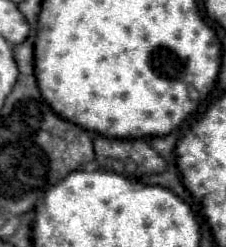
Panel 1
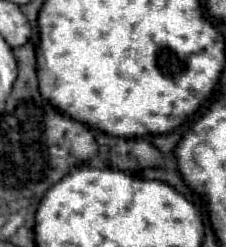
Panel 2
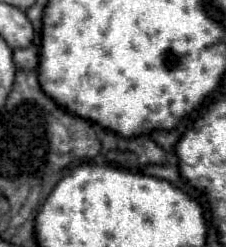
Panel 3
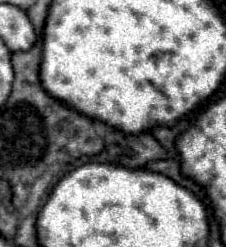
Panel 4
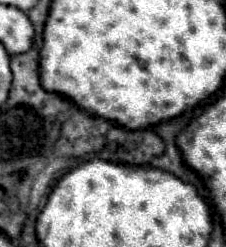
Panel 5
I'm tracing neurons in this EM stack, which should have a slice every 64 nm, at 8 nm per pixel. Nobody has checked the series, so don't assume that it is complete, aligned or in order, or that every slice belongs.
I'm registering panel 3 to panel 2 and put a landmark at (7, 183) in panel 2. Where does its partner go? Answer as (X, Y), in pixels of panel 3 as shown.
(7, 183)

